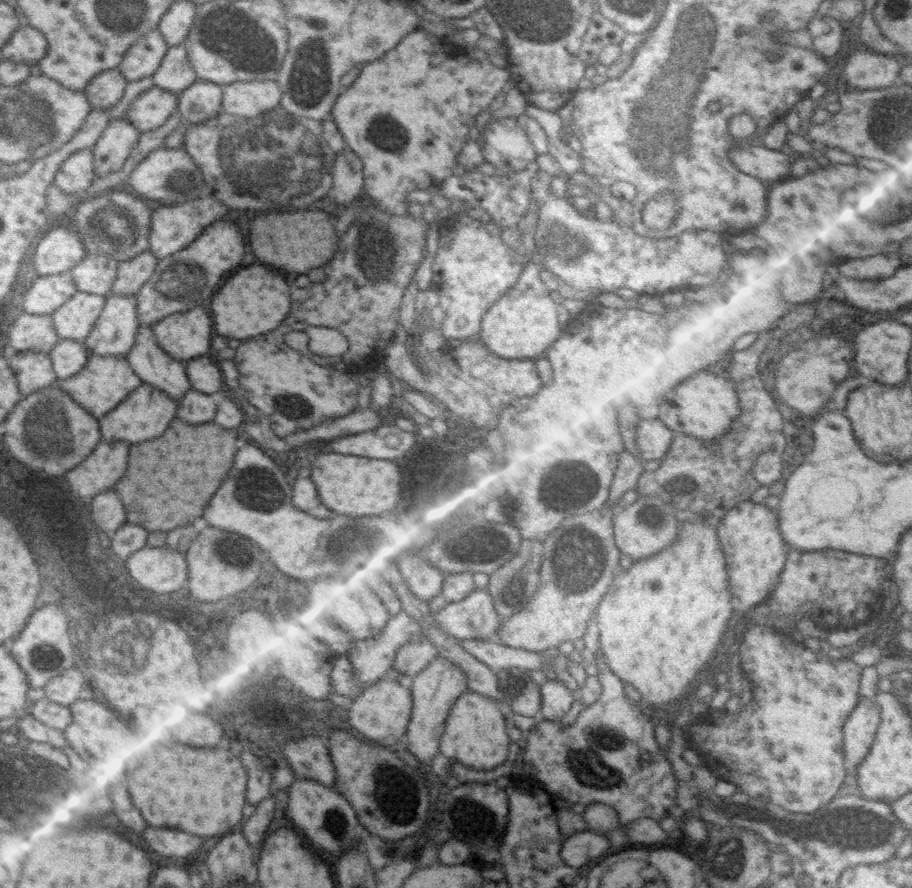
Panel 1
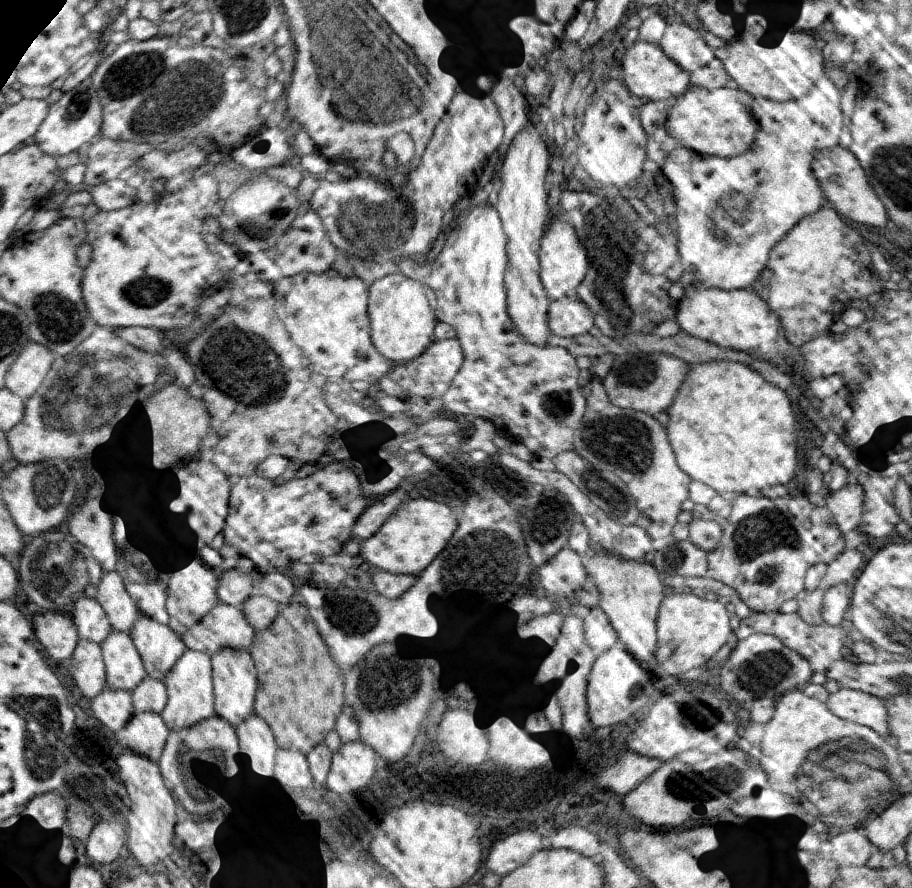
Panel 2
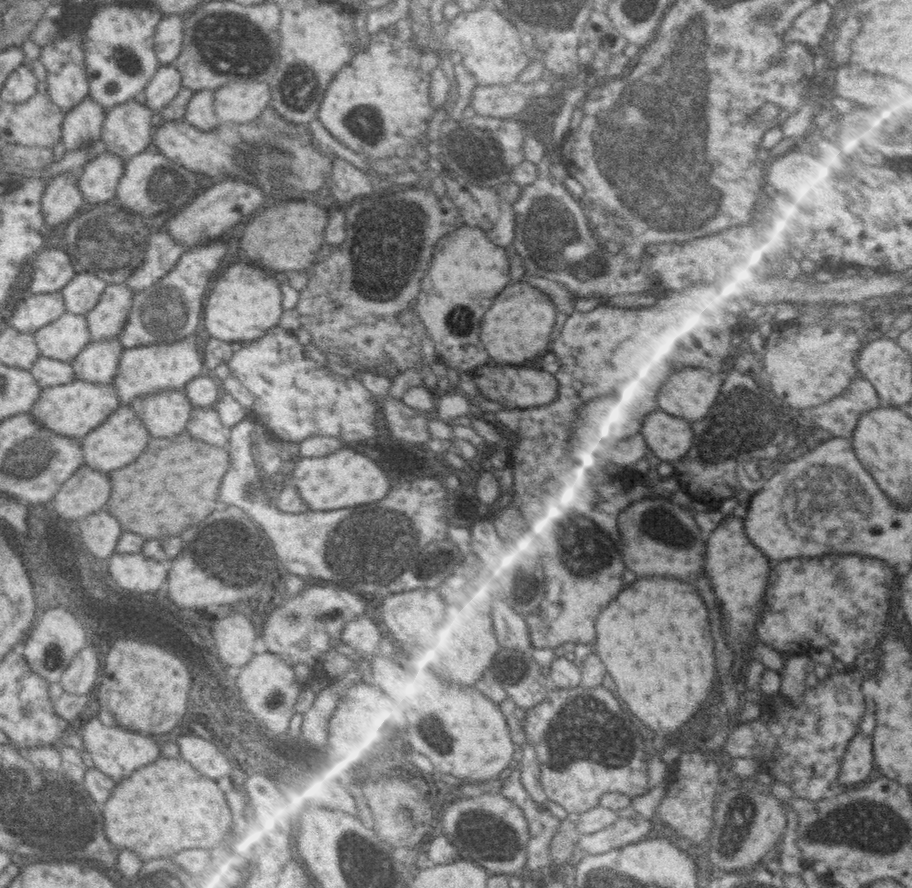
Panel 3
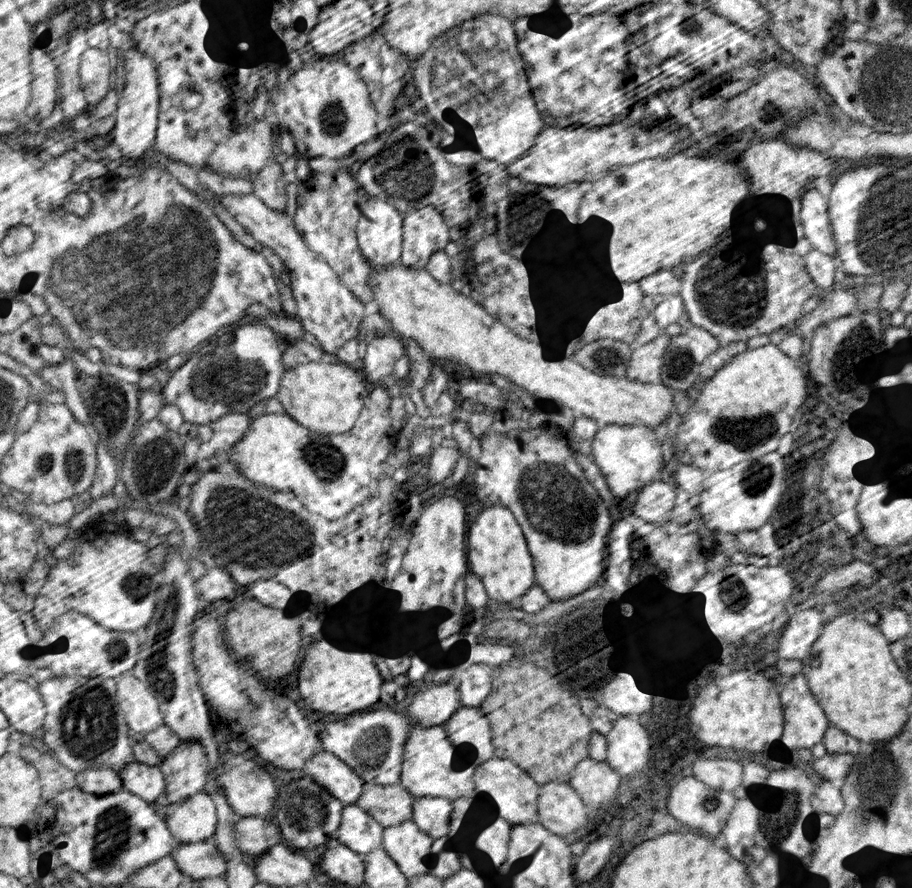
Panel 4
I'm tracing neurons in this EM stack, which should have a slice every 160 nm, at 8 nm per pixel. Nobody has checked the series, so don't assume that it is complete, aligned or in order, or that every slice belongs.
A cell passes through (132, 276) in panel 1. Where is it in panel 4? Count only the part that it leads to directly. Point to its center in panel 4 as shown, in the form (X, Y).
(390, 804)

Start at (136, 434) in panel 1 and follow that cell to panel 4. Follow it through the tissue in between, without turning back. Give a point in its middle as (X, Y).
(510, 790)

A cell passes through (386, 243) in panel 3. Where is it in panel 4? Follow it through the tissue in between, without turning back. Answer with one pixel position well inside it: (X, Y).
(255, 533)

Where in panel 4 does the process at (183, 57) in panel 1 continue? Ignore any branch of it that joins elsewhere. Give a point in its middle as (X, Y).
(147, 781)

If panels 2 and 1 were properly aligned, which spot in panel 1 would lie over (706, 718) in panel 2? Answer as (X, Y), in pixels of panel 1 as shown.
(408, 811)

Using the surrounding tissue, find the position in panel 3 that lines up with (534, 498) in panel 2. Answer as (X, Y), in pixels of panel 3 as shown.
(457, 536)

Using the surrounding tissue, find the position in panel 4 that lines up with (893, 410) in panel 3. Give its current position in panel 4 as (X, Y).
(368, 22)

